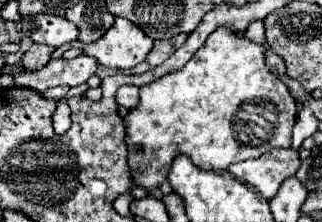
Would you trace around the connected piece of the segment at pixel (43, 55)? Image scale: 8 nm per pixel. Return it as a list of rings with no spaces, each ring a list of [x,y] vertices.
[[[32,45],[32,49],[24,55],[22,63],[28,69],[42,69],[50,61],[52,51],[54,51],[54,47],[48,47],[48,45]]]

